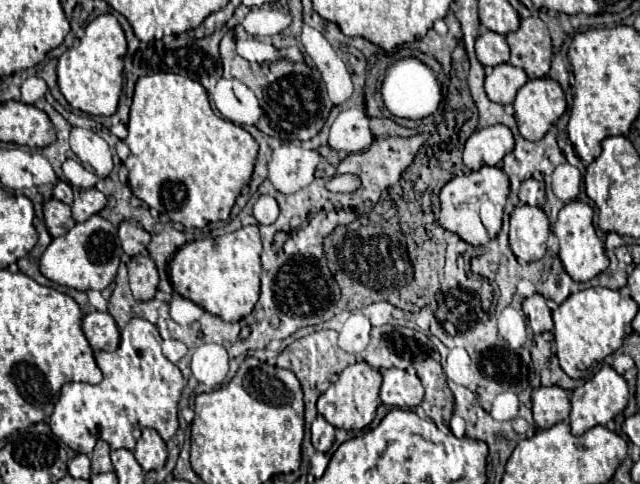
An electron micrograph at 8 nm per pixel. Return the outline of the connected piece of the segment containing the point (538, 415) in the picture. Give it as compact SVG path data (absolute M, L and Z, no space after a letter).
M561 386L535 388L533 390L533 418L539 428L551 428L557 422L569 418L569 394Z

